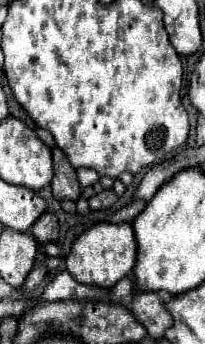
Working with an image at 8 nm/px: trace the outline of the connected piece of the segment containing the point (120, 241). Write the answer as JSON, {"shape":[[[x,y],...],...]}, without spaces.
{"shape":[[[93,224],[85,232],[81,232],[73,246],[71,252],[65,258],[65,266],[69,274],[87,286],[97,286],[103,290],[109,290],[115,286],[121,278],[129,276],[133,266],[135,266],[135,256],[137,256],[137,244],[135,244],[135,234],[131,224]]]}

